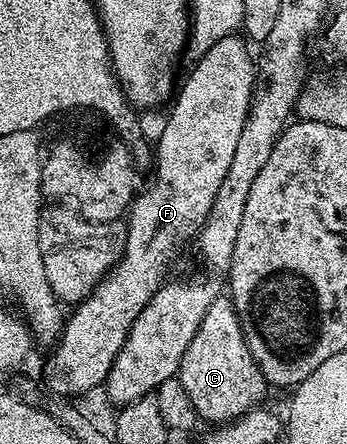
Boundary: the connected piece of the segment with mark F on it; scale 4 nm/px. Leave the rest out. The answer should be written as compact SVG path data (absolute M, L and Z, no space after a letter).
M234 33L223 37L223 41L219 41L215 45L211 45L211 49L207 49L207 53L201 55L201 58L192 64L193 72L189 76L180 80L179 86L175 91L175 98L172 100L171 106L168 108L165 115L165 124L163 125L163 133L155 141L155 162L153 167L153 180L146 185L145 188L136 192L133 206L127 212L127 226L129 236L127 237L127 245L125 251L121 255L121 260L110 269L110 271L97 282L93 292L76 304L72 308L73 311L68 312L67 318L64 320L61 328L61 334L52 348L53 356L49 359L49 364L45 367L45 383L44 386L50 387L52 394L57 397L77 397L73 395L81 395L84 391L93 391L104 384L107 373L111 373L111 365L115 365L115 357L119 357L119 349L123 349L123 341L127 341L127 333L131 333L131 325L135 325L135 317L139 317L139 313L143 313L143 309L147 305L147 301L151 301L151 297L157 292L166 282L165 274L169 271L169 265L173 257L178 253L179 249L188 241L189 238L196 236L200 232L202 225L207 221L207 217L211 213L211 205L215 201L215 193L219 193L219 185L223 185L223 177L227 177L227 169L231 169L231 161L235 158L235 148L239 141L239 133L243 133L243 125L249 116L249 105L253 102L253 93L257 82L258 64L255 62L255 55L251 52L250 44L246 42L240 34Z

